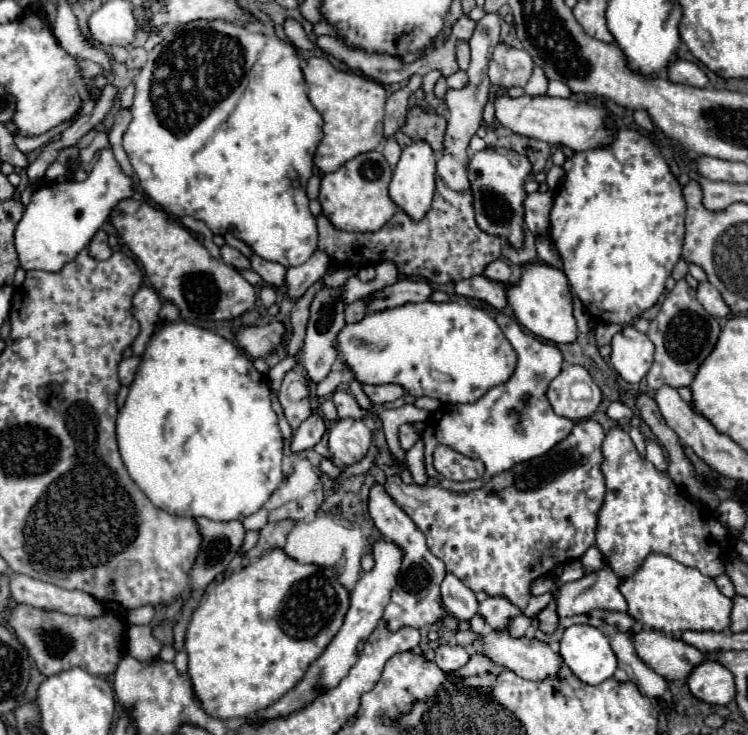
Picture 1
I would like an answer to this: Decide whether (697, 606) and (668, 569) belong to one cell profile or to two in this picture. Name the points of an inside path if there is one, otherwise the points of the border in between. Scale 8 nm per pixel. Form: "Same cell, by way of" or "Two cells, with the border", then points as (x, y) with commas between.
Same cell, by way of (676, 597)

